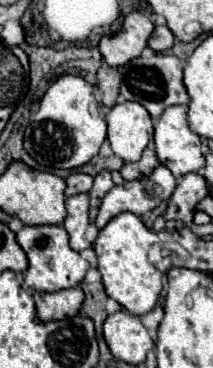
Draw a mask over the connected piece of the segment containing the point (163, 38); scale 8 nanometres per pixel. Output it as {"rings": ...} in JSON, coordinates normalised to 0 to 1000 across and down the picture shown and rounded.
{"rings":[[[732,71],[695,109],[695,130],[714,130],[723,141],[770,141],[808,130],[808,120],[817,120],[817,92],[779,71]]]}

